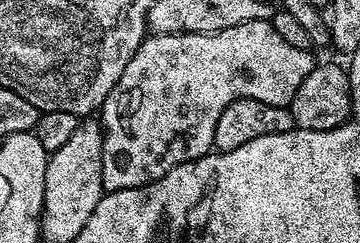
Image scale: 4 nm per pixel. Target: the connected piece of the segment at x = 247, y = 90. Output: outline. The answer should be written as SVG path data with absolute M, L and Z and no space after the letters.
M259 20L257 22L245 22L236 24L236 28L224 28L215 34L154 34L142 39L140 48L128 60L128 68L120 76L120 80L108 92L108 96L102 101L100 107L100 121L102 123L102 188L103 191L131 190L137 186L147 186L157 178L163 178L168 171L185 162L195 162L197 158L204 158L214 150L214 137L216 136L216 120L220 120L220 112L228 108L241 98L252 100L264 100L264 104L276 104L277 106L289 107L292 96L296 96L296 88L304 84L304 76L312 72L316 65L313 53L304 48L295 48L293 44L287 44L276 32L273 21Z

